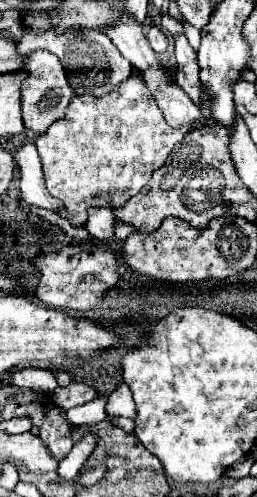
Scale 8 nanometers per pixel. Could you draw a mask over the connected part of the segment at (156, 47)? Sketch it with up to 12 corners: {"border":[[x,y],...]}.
{"border":[[155,25],[147,31],[147,41],[155,53],[167,51],[167,37]]}

